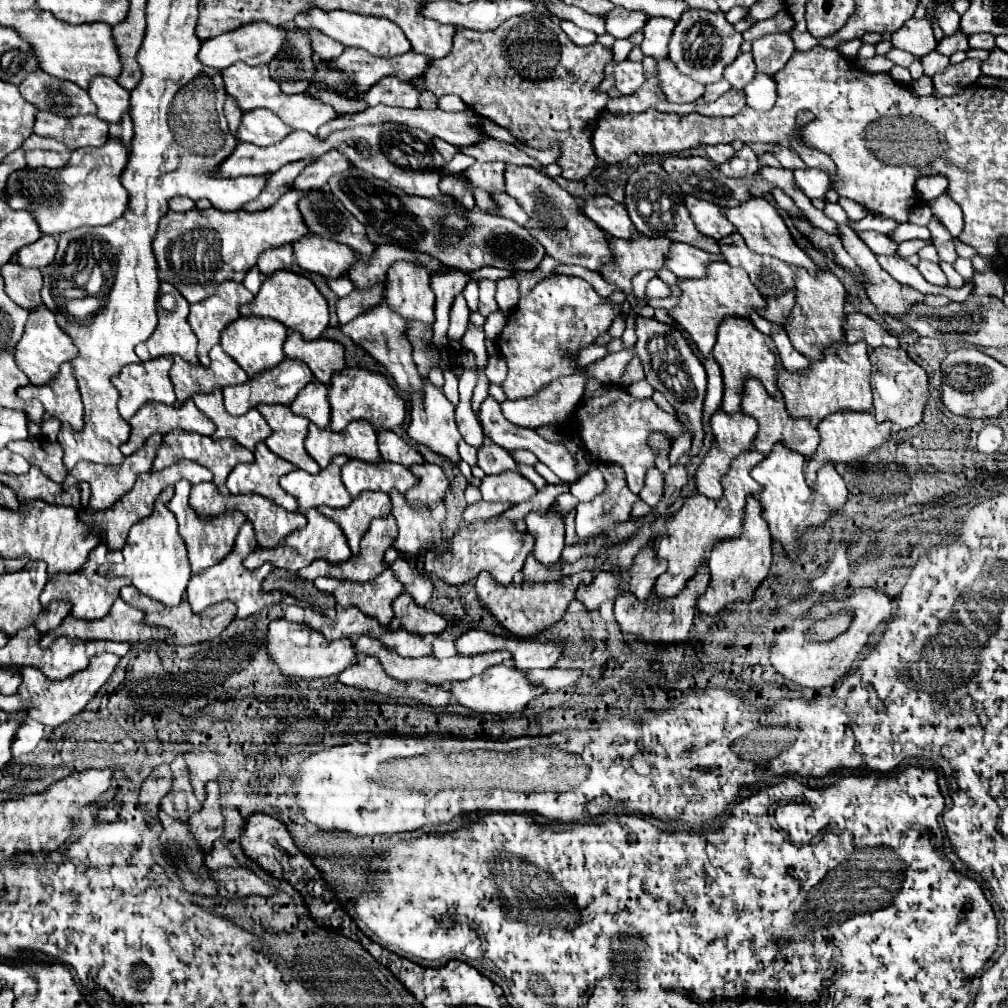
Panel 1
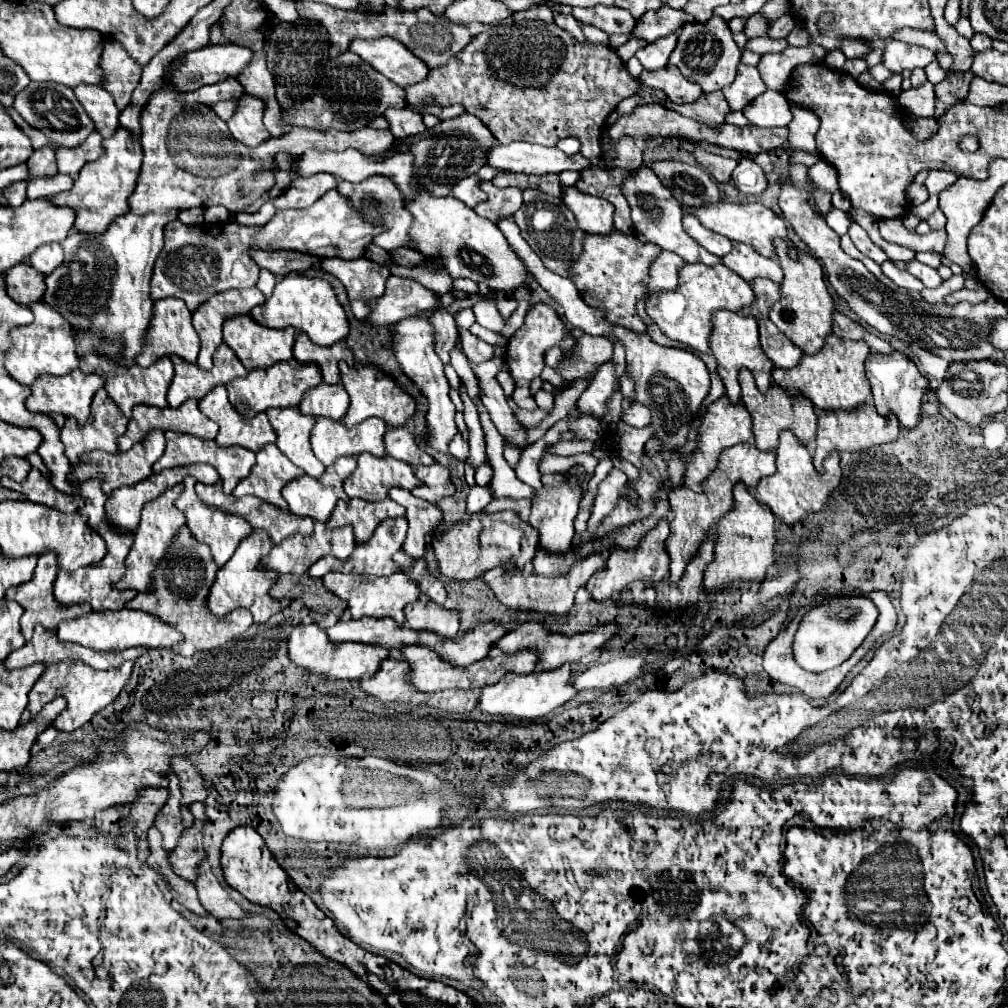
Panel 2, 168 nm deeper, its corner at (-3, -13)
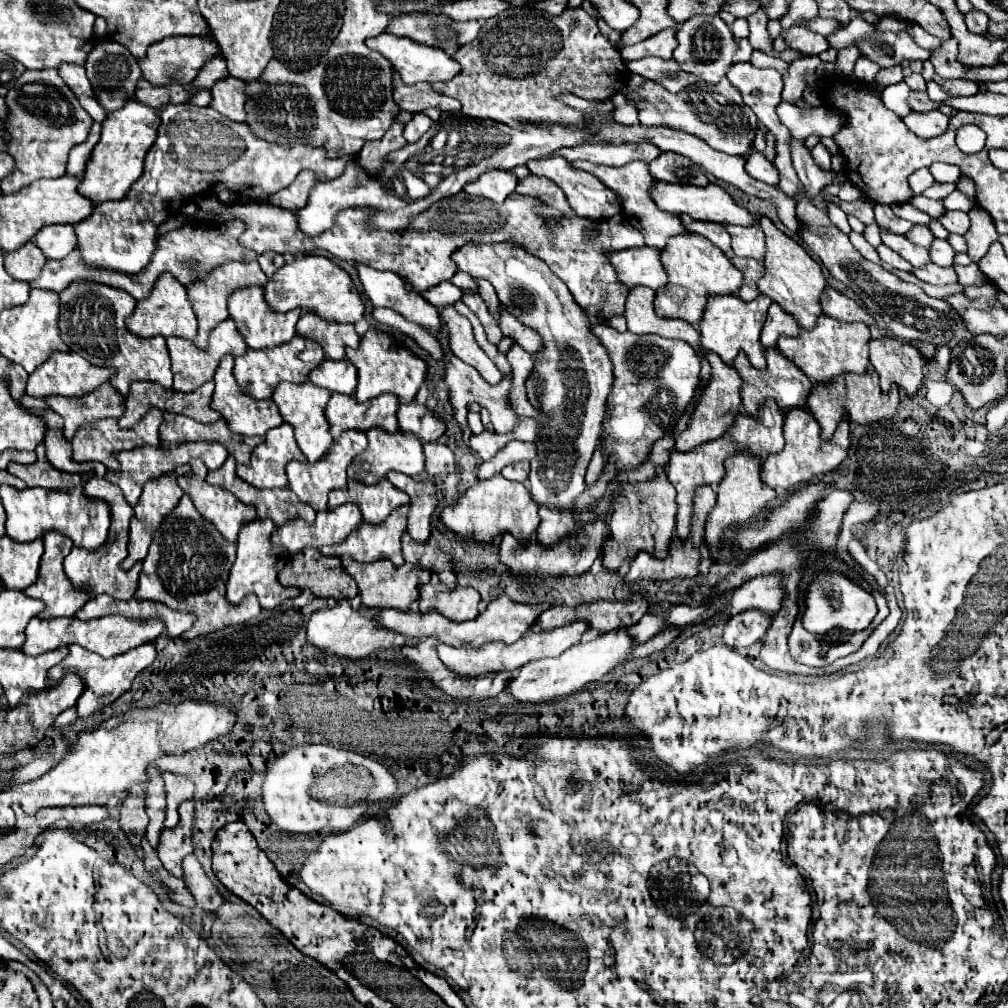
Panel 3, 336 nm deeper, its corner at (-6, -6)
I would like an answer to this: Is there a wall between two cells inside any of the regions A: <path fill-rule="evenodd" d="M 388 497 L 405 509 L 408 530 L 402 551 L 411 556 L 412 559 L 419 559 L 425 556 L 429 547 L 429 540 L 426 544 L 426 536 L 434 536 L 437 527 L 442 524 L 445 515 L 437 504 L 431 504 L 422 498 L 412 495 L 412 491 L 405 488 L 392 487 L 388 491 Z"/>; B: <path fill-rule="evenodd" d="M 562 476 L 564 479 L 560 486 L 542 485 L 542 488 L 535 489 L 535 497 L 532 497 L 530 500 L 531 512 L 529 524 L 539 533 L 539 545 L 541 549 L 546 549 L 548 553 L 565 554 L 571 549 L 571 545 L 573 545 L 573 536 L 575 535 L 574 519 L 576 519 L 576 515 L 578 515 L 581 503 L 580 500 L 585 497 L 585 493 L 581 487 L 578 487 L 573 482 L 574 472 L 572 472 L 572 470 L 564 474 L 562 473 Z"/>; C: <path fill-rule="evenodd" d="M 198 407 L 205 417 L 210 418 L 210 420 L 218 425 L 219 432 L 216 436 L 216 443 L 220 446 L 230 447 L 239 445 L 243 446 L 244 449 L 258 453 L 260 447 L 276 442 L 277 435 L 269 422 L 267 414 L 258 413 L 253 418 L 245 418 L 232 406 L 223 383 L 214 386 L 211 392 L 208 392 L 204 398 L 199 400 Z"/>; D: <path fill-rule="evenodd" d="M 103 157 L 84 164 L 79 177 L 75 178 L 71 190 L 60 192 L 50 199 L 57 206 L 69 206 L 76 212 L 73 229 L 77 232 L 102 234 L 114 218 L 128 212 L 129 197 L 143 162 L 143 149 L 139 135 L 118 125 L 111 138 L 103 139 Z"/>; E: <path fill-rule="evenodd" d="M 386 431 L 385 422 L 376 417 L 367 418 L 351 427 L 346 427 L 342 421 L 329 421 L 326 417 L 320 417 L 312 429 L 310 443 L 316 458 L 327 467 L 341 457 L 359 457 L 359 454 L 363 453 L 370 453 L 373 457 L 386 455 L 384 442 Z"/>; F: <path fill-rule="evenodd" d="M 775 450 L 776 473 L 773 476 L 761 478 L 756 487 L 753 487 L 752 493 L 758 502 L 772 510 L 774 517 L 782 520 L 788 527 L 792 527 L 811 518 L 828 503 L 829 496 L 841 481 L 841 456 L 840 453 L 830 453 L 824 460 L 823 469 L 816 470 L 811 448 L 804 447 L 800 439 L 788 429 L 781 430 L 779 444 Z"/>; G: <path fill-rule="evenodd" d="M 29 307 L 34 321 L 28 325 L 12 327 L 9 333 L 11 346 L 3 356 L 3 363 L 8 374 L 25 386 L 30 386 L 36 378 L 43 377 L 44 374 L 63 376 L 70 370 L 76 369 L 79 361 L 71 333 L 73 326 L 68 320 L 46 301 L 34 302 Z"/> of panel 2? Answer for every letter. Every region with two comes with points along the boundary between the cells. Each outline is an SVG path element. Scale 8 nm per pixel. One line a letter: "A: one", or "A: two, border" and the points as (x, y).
A: one
B: one
C: one
D: one
E: one
F: one
G: one

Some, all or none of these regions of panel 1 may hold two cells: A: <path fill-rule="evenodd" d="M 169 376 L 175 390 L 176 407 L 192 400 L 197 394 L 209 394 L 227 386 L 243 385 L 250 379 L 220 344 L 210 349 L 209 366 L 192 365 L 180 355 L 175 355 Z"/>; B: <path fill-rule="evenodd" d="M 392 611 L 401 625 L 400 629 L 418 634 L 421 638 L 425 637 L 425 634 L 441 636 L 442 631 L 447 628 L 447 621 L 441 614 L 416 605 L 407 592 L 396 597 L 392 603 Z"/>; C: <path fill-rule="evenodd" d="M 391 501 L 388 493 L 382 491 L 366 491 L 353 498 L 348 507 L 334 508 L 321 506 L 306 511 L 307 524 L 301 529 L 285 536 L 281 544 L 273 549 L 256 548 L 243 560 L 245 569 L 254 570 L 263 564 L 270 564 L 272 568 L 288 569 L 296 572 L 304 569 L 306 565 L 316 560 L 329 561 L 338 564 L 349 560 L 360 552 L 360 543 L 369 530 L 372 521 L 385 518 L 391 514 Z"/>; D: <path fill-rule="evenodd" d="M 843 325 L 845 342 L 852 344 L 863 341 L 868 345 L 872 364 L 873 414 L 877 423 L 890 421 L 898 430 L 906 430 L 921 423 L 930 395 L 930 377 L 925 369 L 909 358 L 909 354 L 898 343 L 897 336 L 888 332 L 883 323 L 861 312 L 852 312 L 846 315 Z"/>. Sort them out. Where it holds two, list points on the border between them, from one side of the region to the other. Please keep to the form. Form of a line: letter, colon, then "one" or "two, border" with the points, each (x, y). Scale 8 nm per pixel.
A: one
B: one
C: two, border (317, 510), (340, 529), (352, 555)
D: two, border (899, 347), (878, 346), (869, 351)

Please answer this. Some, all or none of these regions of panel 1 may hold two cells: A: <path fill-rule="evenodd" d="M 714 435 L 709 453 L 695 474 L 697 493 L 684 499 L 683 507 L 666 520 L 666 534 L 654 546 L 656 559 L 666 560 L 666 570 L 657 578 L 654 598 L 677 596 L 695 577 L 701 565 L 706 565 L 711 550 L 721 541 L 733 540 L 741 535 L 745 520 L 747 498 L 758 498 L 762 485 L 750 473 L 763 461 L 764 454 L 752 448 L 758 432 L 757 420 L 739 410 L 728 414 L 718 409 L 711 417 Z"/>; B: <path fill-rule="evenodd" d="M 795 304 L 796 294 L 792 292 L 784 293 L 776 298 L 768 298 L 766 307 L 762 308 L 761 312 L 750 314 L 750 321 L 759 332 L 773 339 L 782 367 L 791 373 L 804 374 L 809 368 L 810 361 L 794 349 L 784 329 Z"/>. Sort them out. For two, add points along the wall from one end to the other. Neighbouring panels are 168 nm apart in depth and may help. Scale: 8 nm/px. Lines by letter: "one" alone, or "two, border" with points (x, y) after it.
A: two, border (752, 449), (742, 452), (721, 478), (723, 494), (717, 500), (712, 500), (697, 492)
B: two, border (759, 313), (770, 322), (775, 322), (783, 328)

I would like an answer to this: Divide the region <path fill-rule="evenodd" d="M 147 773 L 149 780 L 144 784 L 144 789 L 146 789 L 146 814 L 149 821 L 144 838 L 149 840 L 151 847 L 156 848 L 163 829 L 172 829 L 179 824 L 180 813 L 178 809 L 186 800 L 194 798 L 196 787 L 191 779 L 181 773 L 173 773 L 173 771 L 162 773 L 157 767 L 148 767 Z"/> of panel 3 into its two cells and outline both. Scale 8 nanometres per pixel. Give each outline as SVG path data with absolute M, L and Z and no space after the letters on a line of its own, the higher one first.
M148 767L149 780L144 784L146 789L146 814L149 817L144 838L149 840L151 847L158 847L160 836L164 829L166 819L167 796L162 778L162 772L157 767Z
M165 771L165 773L162 773L162 778L167 796L164 828L172 829L179 824L179 807L186 800L194 798L193 795L196 787L191 779L181 775L181 773Z

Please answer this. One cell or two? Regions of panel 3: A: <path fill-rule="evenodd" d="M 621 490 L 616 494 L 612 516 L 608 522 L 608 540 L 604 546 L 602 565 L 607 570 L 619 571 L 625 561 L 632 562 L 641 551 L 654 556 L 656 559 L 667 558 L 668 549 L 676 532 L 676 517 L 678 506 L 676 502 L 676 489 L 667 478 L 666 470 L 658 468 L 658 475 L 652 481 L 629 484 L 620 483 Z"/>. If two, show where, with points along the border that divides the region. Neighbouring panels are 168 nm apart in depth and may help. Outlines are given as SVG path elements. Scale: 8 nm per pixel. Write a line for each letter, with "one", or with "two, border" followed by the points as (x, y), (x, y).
A: one

